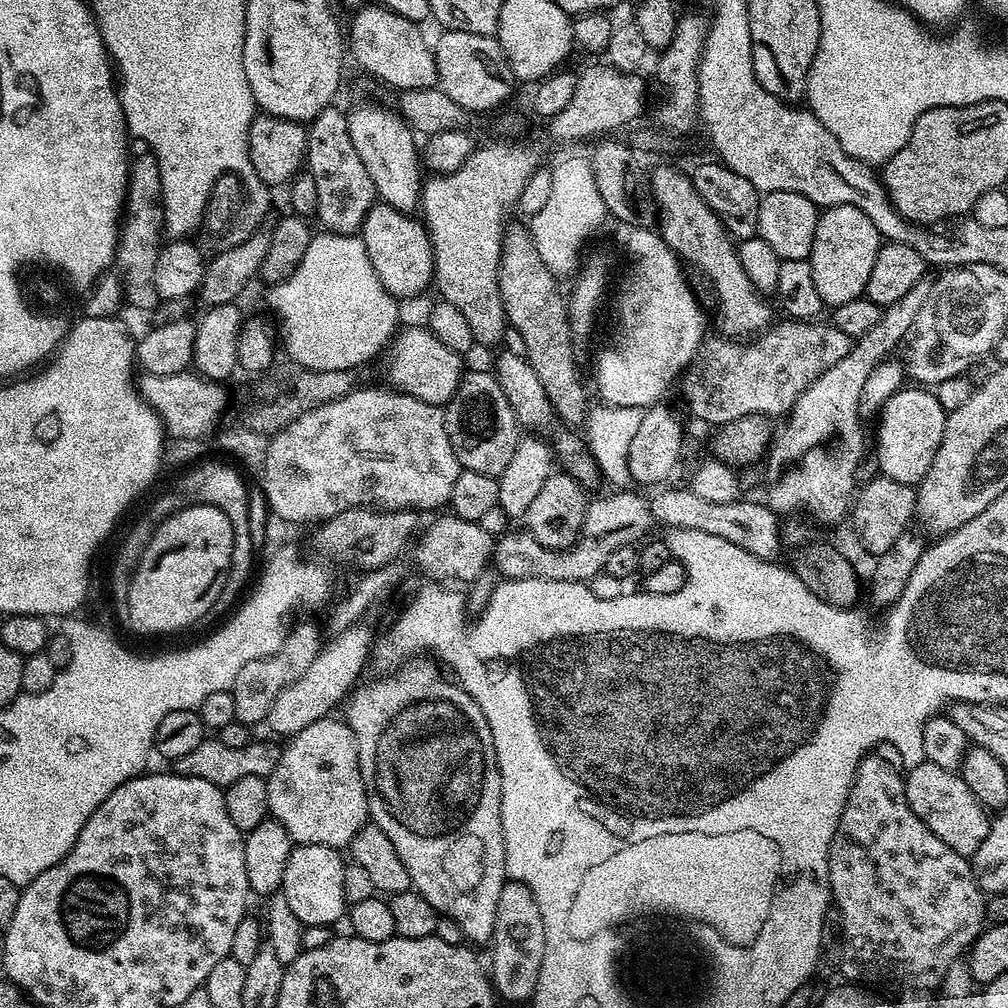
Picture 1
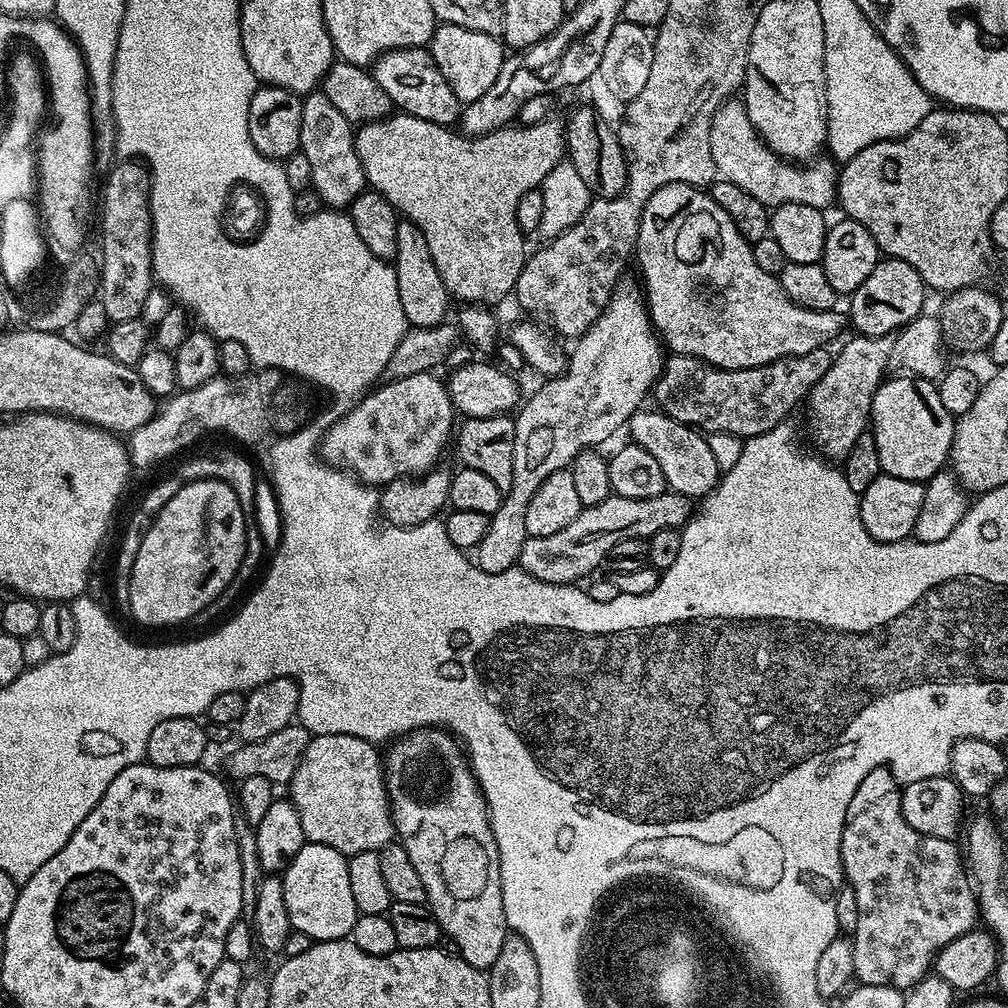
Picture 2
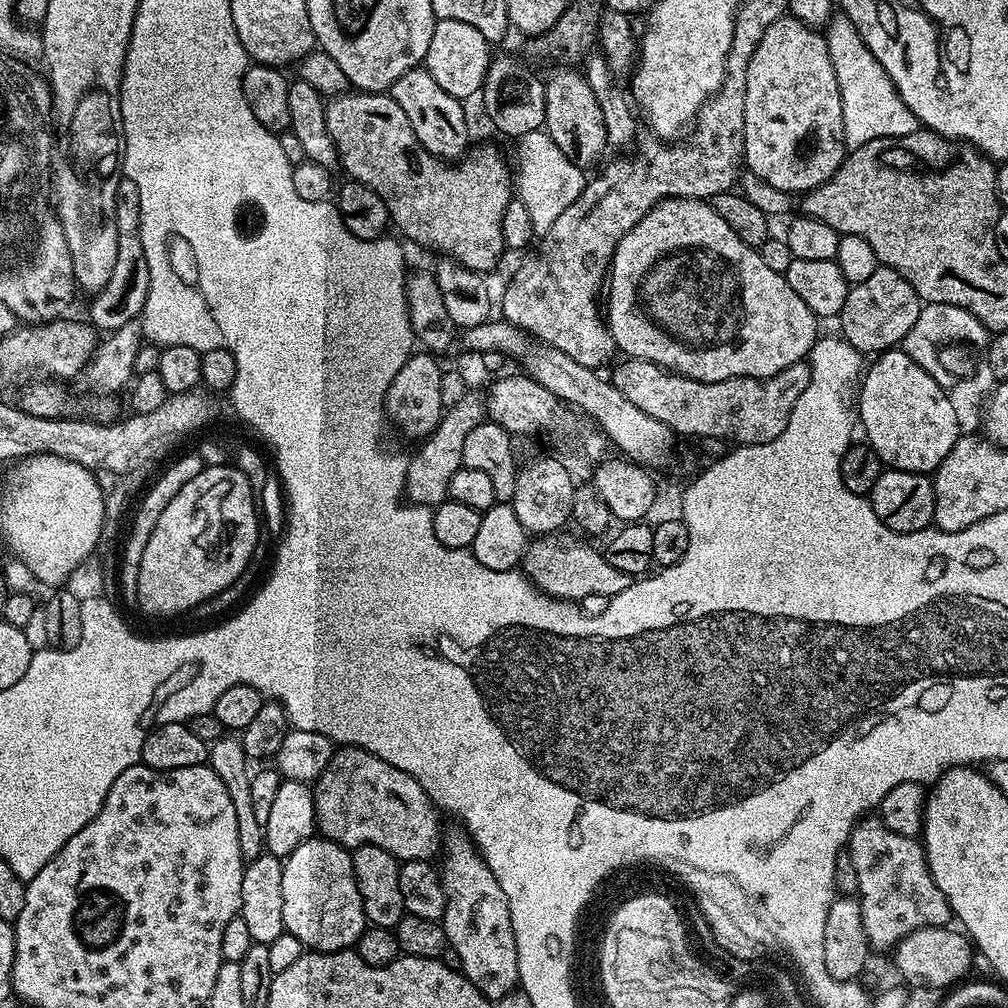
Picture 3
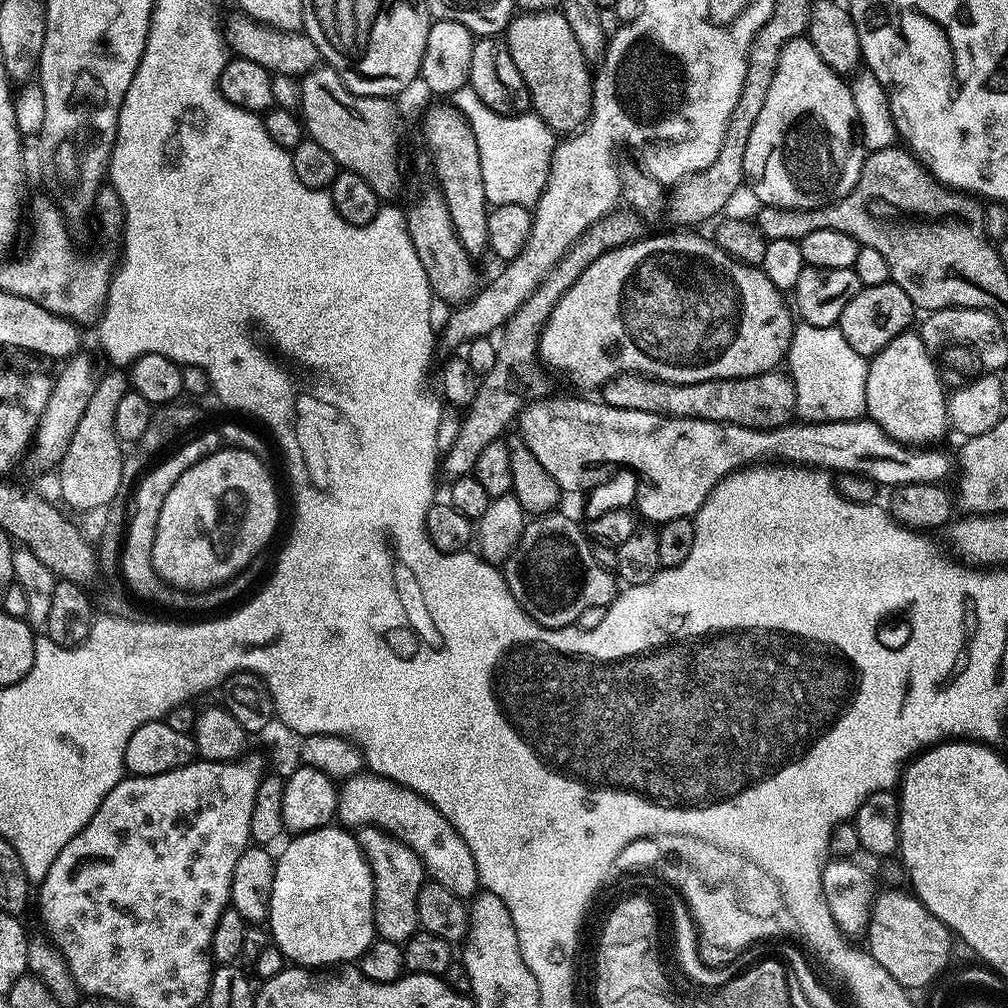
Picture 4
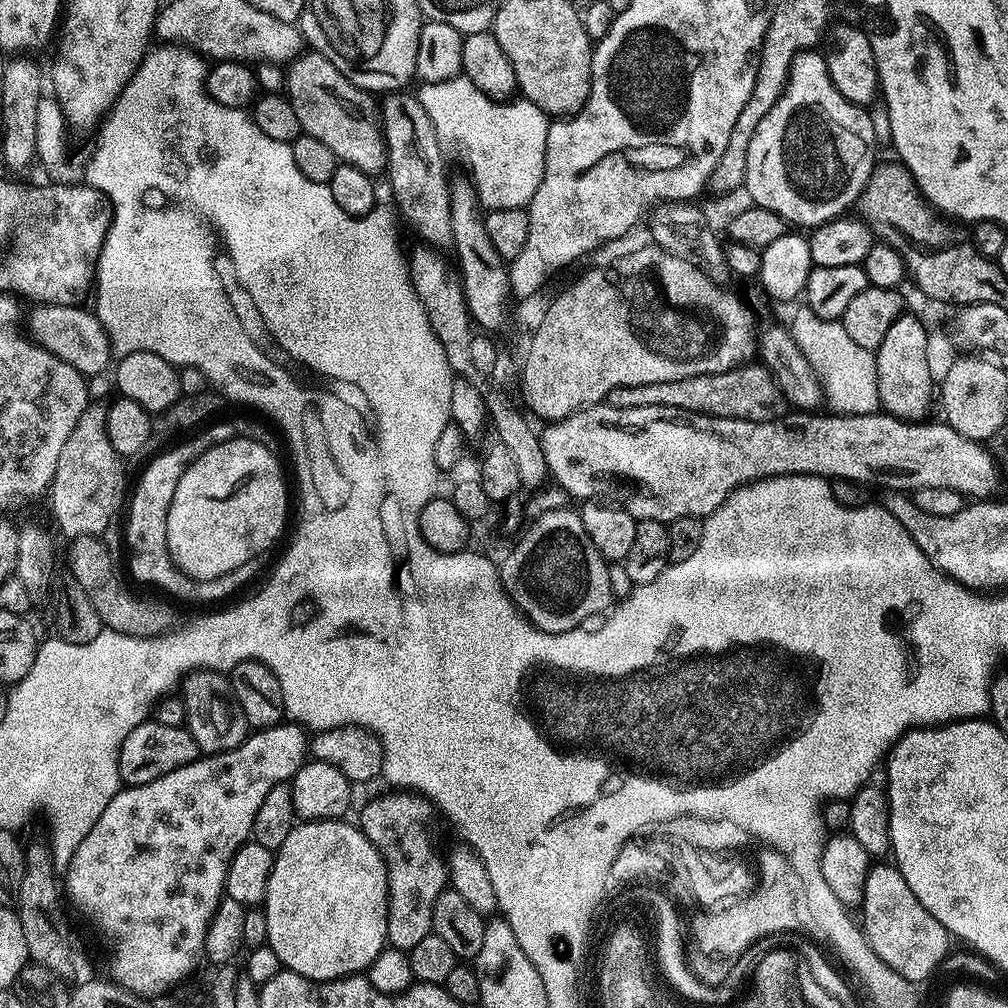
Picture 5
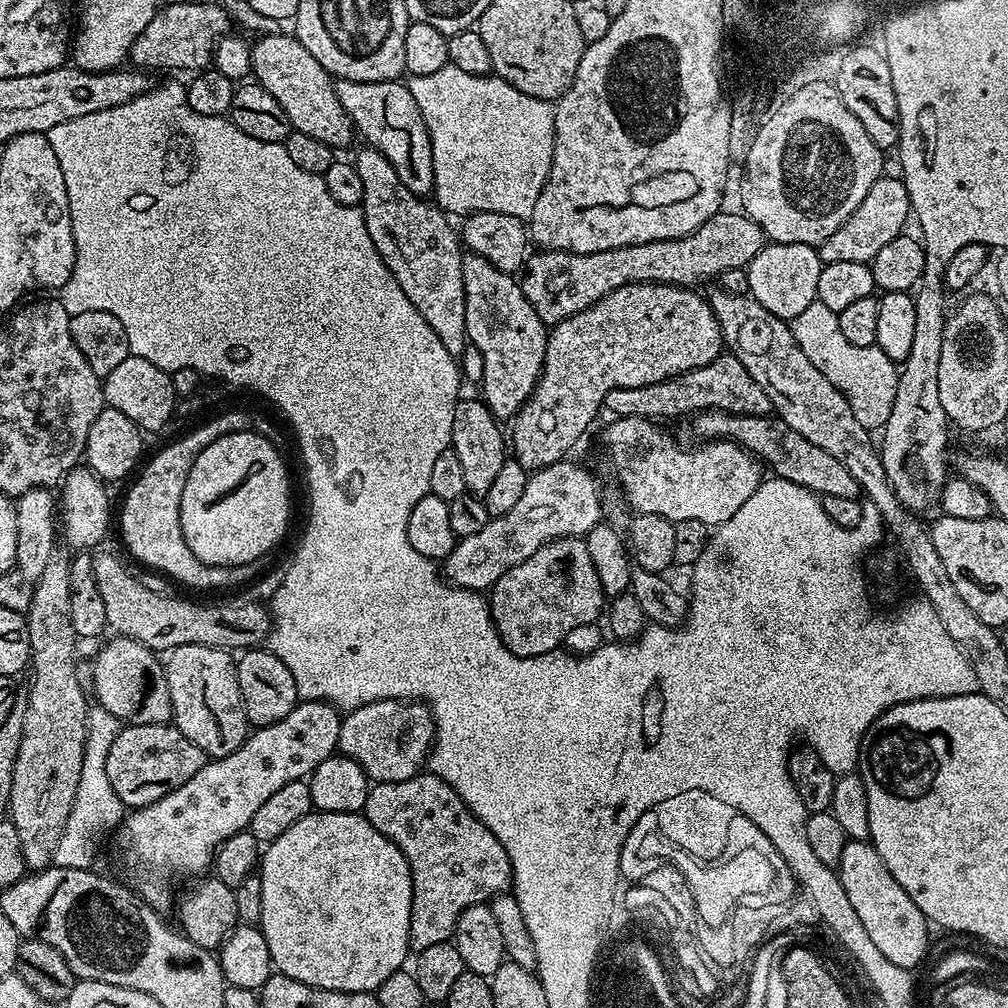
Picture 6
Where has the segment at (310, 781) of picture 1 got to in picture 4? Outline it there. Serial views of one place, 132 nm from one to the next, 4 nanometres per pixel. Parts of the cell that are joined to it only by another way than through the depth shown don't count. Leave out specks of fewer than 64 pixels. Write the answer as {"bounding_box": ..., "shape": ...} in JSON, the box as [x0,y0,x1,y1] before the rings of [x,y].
{"bounding_box":[336,770,481,902],"shape":[[[361,770],[339,785],[336,816],[339,823],[349,829],[365,826],[381,828],[410,846],[410,850],[414,850],[423,862],[425,873],[461,900],[468,902],[477,895],[481,882],[470,846],[466,846],[458,830],[425,796],[418,795],[405,784],[378,776],[371,770]]]}

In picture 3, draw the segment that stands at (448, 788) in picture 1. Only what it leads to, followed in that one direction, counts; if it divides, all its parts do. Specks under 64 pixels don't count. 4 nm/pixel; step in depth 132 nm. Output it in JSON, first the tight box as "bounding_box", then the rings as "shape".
{"bounding_box":[442,830,520,1002],"shape":[[[457,830],[449,836],[447,833],[442,840],[443,856],[442,879],[448,901],[442,923],[451,951],[456,951],[456,956],[460,959],[458,968],[464,977],[487,1000],[498,1002],[504,996],[513,995],[520,983],[518,950],[508,899],[506,894],[502,894],[498,878],[494,878],[490,866],[480,857],[467,832]]]}

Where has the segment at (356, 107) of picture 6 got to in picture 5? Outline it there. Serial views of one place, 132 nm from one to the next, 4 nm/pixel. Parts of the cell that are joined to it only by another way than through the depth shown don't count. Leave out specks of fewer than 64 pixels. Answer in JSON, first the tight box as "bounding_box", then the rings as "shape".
{"bounding_box":[378,91,453,246],"shape":[[[411,91],[389,92],[378,104],[378,127],[388,154],[386,177],[392,196],[408,224],[428,246],[451,245],[450,210],[453,189],[448,188],[448,172],[444,169],[446,155],[440,148],[434,122]]]}

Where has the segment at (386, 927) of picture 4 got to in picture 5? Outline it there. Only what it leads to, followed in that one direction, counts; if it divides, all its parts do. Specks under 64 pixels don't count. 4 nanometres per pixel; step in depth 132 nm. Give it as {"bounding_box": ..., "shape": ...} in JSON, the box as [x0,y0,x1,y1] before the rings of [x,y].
{"bounding_box":[358,790,450,953],"shape":[[[388,790],[385,796],[376,796],[373,800],[366,801],[360,808],[360,820],[358,819],[360,833],[372,843],[374,850],[378,850],[388,871],[388,944],[407,953],[418,946],[422,938],[433,935],[434,904],[450,884],[449,865],[432,845],[432,836],[428,833],[428,827],[432,824],[432,812],[434,813],[434,805],[427,796],[411,790]]]}

